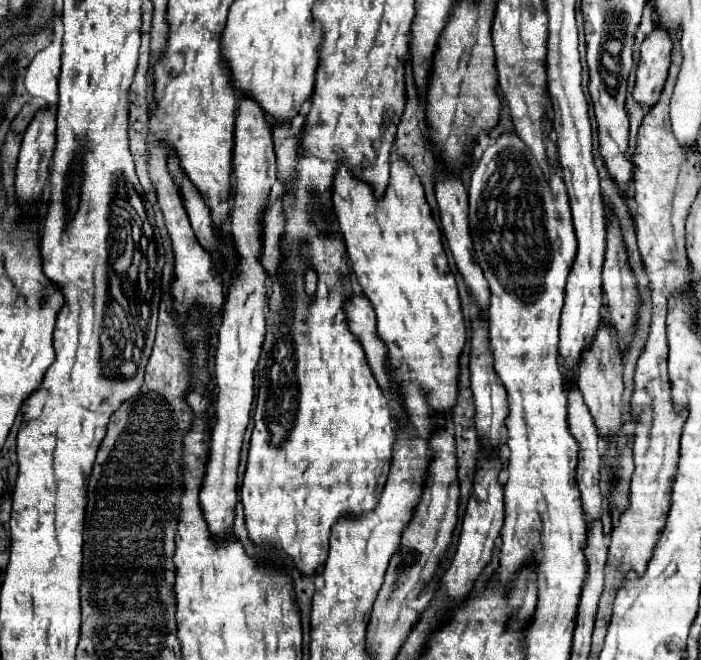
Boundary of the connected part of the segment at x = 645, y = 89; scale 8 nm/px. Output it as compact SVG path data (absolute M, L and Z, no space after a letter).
M654 28L654 32L642 42L642 60L636 70L636 86L632 92L632 98L640 106L654 106L658 102L668 78L670 52L672 42L662 28Z

